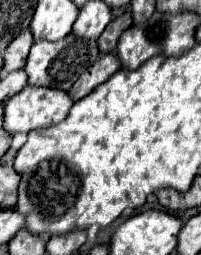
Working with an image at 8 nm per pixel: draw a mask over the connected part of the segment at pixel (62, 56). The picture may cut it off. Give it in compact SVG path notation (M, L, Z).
M69 34L65 40L59 40L59 42L41 40L39 44L31 46L31 52L25 64L25 72L29 76L27 84L69 90L71 84L75 84L75 80L97 60L99 60L99 50L97 50L95 40L79 40L73 34Z

